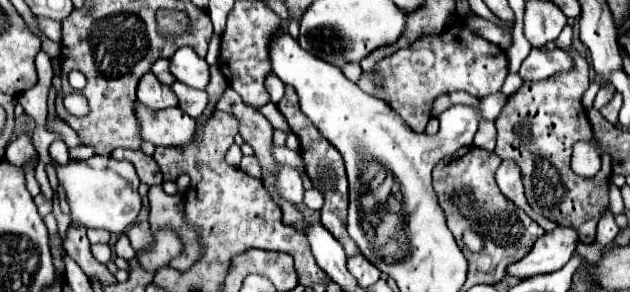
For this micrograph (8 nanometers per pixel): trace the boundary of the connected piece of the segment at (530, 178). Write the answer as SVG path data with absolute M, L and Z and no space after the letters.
M572 48L568 50L568 54L572 54L572 58L576 60L576 68L572 72L552 76L552 78L540 80L540 82L524 82L518 92L508 96L508 102L496 120L498 134L496 134L496 150L494 152L504 160L510 158L510 160L518 162L518 166L522 170L522 178L524 178L526 198L538 214L542 214L544 218L548 218L556 224L574 226L580 234L580 240L584 244L592 244L596 238L596 224L608 208L608 180L612 174L612 164L610 164L610 156L602 154L602 168L592 178L582 178L582 176L574 174L570 168L572 146L578 140L592 140L592 128L588 124L586 110L582 106L582 94L588 88L588 62L584 58L580 58L578 52L574 52Z

